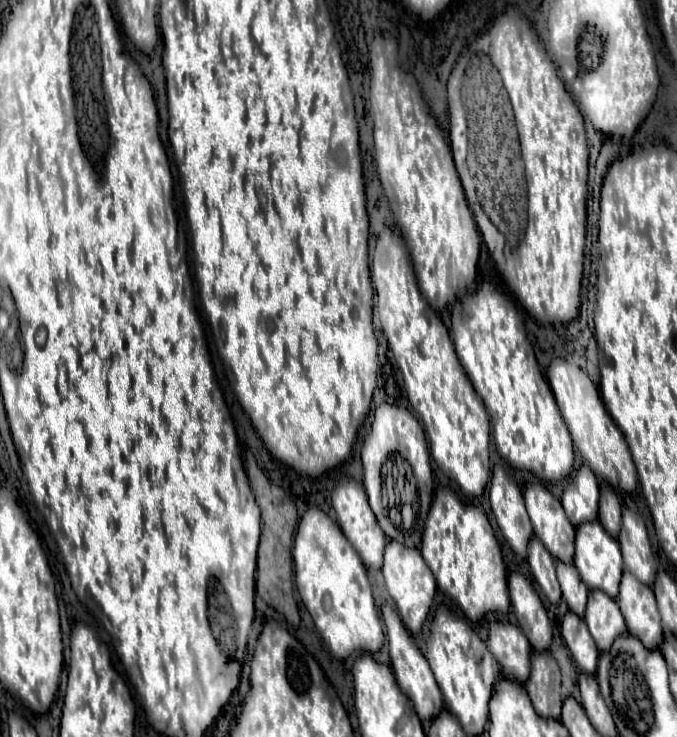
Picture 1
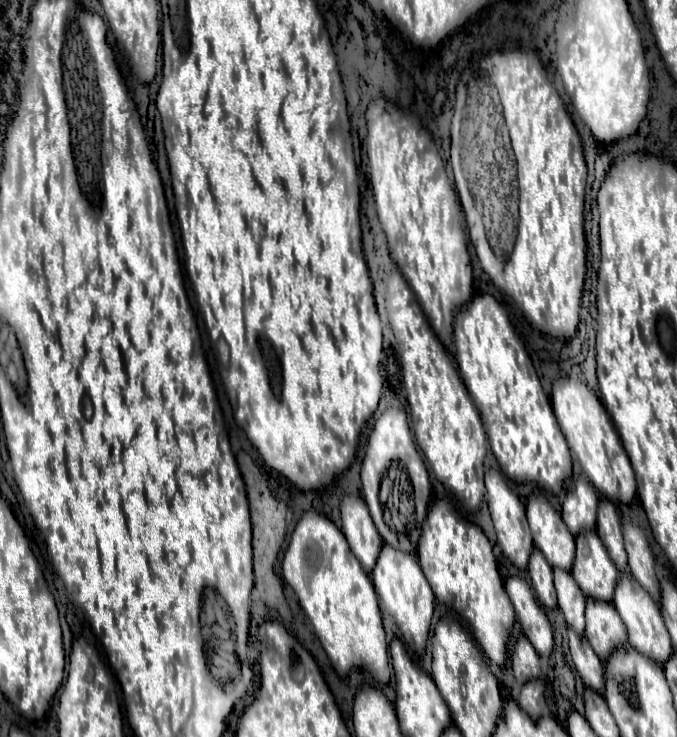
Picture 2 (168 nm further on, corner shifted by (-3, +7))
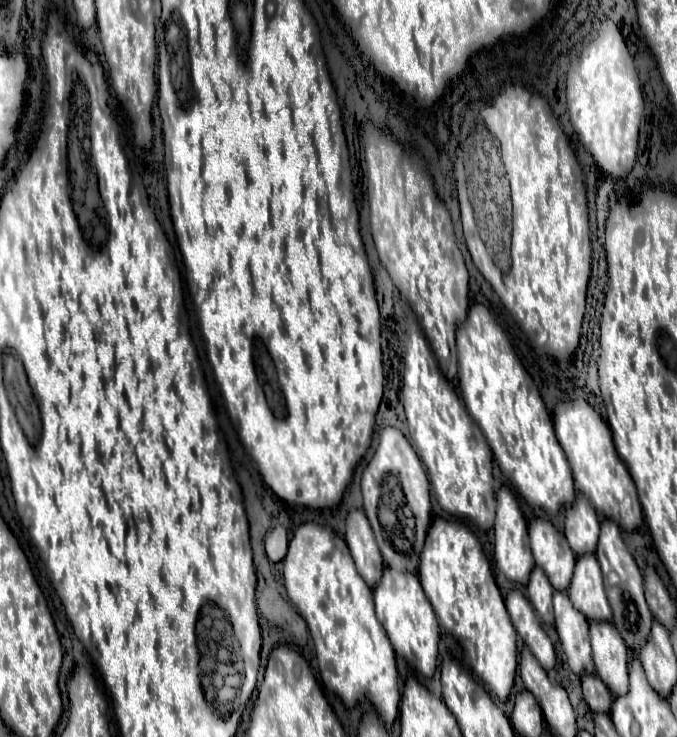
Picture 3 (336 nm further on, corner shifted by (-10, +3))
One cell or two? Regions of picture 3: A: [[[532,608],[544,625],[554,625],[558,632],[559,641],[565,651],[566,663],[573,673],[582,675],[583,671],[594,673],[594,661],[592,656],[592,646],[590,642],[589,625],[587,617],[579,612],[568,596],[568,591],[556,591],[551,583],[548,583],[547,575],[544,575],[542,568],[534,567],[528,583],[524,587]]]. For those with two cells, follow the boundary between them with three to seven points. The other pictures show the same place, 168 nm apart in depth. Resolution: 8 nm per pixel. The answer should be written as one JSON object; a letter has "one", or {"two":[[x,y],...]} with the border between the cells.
{"A":{"two":[[556,591],[551,597],[554,624]]}}

